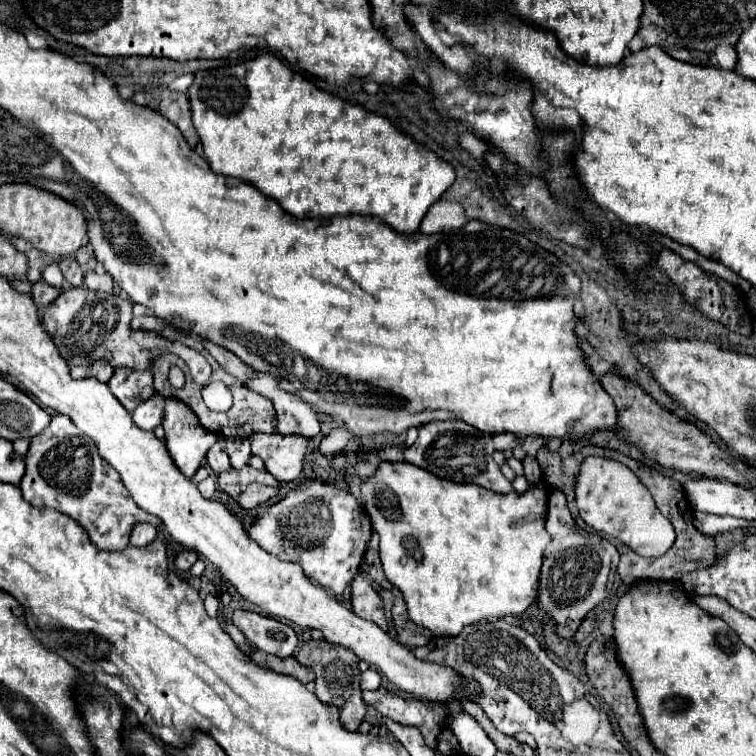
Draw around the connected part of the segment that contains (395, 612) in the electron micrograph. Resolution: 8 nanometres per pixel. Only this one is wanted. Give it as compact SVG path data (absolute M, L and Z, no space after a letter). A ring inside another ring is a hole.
M392 588L394 594L394 608L392 608L392 616L394 616L394 624L398 630L398 642L404 644L406 648L418 648L418 646L426 646L432 638L432 632L426 630L424 626L418 626L414 622L410 622L410 618L406 616L406 604L402 600L402 594Z

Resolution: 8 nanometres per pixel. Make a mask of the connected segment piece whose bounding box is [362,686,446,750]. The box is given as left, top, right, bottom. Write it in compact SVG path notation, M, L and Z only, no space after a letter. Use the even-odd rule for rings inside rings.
M384 686L378 690L362 692L362 698L366 704L374 706L380 714L392 718L394 722L426 728L426 744L434 750L436 748L436 736L440 734L440 728L446 726L446 708L440 704L426 704L416 698L402 698Z

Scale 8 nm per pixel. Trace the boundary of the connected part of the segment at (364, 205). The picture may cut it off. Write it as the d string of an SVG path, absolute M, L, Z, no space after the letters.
M268 52L236 64L196 72L188 98L192 104L192 122L204 144L210 168L218 174L230 174L254 184L266 196L276 198L296 218L368 214L378 216L396 232L414 234L420 230L428 208L456 180L452 164L400 132L388 118L324 92L300 72L282 66Z

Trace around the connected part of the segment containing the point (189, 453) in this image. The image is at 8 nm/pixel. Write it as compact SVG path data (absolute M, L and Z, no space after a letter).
M166 398L162 424L166 430L164 442L174 464L186 478L192 478L202 466L208 448L220 440L218 434L210 434L198 422L196 414L176 398Z

